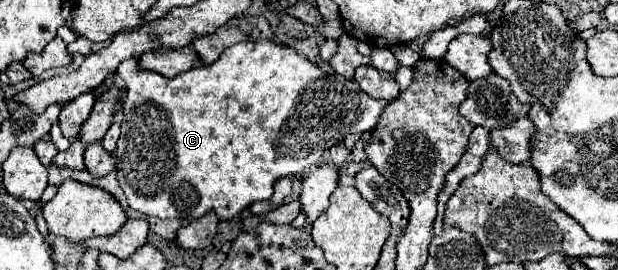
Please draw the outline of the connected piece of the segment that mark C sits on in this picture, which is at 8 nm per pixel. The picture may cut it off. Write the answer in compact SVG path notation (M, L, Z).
M257 40L257 42L239 42L231 48L227 48L217 62L213 62L211 66L197 66L189 72L177 74L173 78L165 78L157 72L145 72L145 70L137 70L137 62L133 58L129 58L129 62L121 62L119 72L125 80L125 100L123 100L123 122L121 122L121 138L117 142L117 150L115 150L115 158L117 158L117 178L127 194L127 202L133 210L139 210L147 216L157 216L157 218L201 218L205 212L213 210L221 220L229 220L233 216L237 216L243 208L247 208L249 204L257 202L257 200L269 200L273 196L273 184L275 180L283 178L283 176L293 176L303 172L305 168L311 168L313 164L317 164L323 156L325 150L329 150L331 146L343 142L349 134L353 132L365 132L365 130L373 130L373 126L377 126L379 116L383 114L387 102L369 98L369 94L365 94L355 80L347 80L341 78L339 74L325 74L317 64L313 64L309 58L297 54L293 48L289 46L279 46L273 40Z

